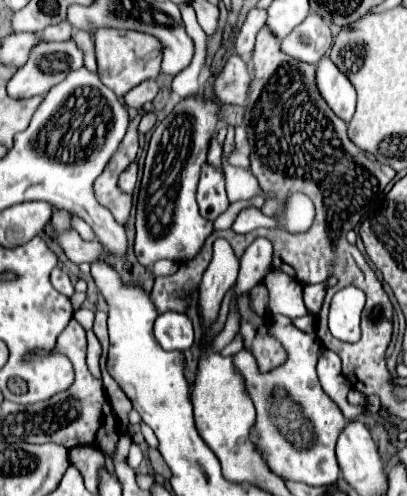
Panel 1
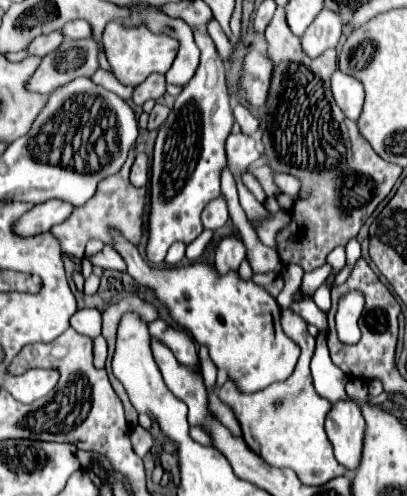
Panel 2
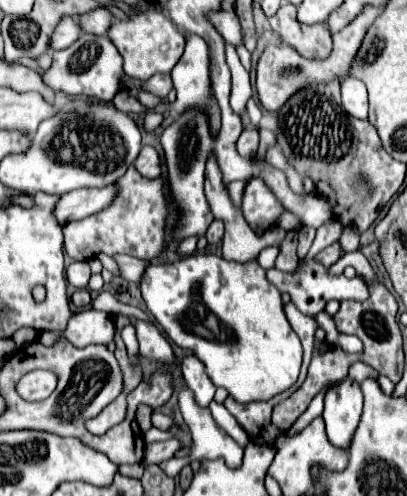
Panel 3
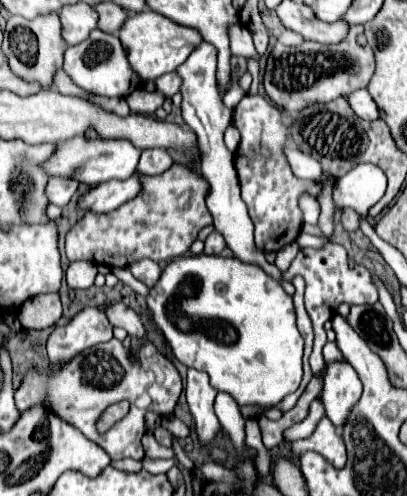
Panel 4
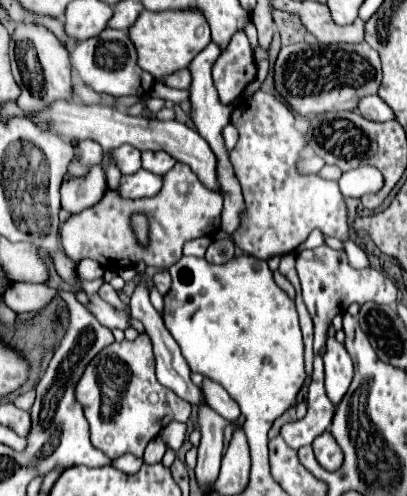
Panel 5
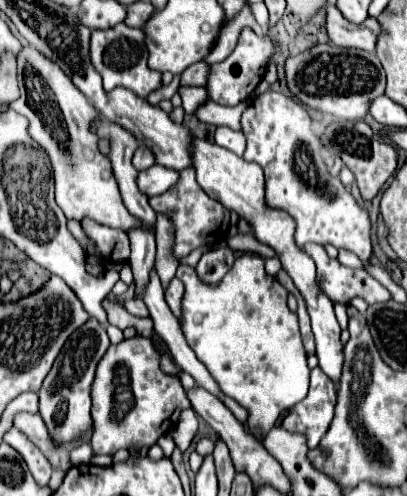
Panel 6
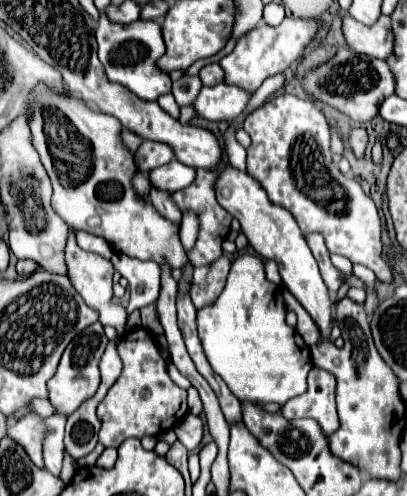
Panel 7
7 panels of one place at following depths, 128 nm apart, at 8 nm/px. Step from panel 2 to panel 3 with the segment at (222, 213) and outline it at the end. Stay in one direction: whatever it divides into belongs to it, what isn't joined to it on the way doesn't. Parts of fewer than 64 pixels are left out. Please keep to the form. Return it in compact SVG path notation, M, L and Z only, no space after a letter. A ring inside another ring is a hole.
M214 220L208 230L206 230L206 238L208 238L208 244L216 244L218 240L222 240L222 234L224 234L224 222L222 220Z

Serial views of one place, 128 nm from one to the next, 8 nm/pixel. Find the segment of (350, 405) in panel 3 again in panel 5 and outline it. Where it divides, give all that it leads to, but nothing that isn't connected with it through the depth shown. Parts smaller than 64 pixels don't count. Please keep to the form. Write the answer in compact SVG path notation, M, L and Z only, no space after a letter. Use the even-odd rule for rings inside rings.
M332 328L328 332L324 368L326 368L326 396L330 398L330 402L334 406L338 406L350 388L354 370L352 370L352 360L348 356L346 348L334 340Z

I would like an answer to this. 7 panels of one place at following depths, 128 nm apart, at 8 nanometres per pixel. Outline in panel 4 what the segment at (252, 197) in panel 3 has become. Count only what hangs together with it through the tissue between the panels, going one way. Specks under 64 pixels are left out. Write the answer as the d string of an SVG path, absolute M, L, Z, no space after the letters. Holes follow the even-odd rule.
M244 96L236 106L232 116L232 126L236 126L242 134L242 142L236 150L234 166L242 186L242 200L248 206L248 214L254 222L254 240L256 246L264 252L278 252L286 244L298 238L302 226L302 212L298 208L298 196L302 192L310 192L316 196L320 192L320 184L310 180L300 180L292 174L286 156L282 152L288 126L282 122L280 110L264 96Z

